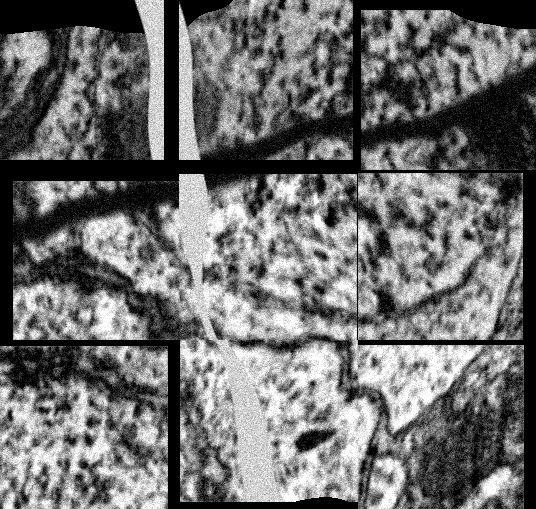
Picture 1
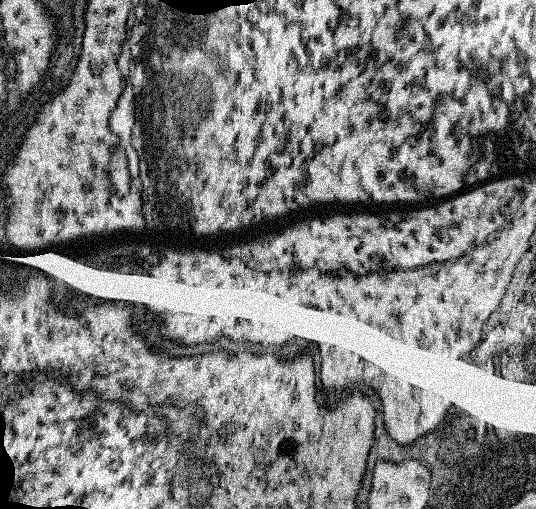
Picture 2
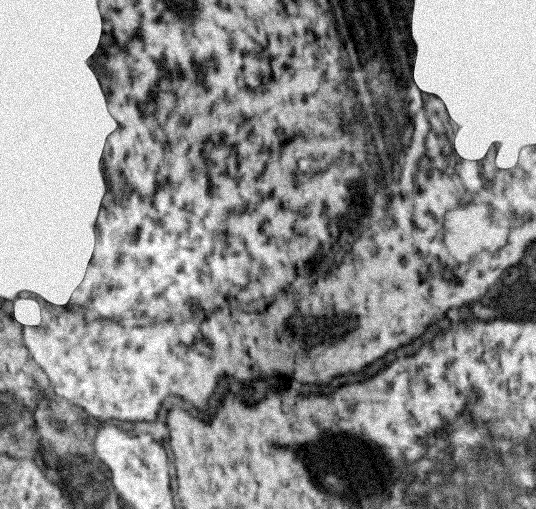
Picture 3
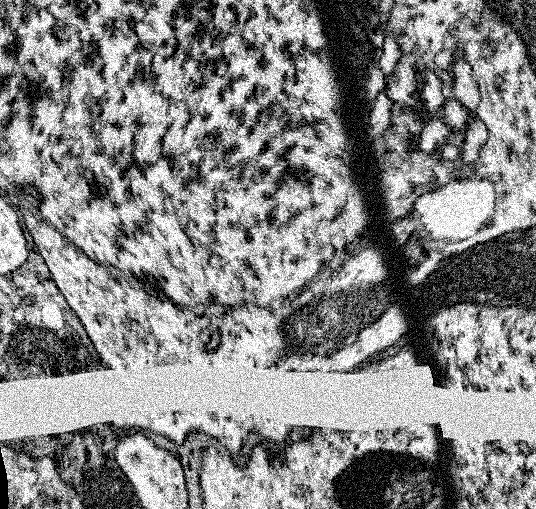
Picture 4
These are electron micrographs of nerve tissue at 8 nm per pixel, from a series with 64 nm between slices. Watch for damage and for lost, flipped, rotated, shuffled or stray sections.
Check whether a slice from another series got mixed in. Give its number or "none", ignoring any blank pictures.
none

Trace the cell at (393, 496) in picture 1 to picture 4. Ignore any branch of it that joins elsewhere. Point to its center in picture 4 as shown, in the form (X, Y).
(158, 482)

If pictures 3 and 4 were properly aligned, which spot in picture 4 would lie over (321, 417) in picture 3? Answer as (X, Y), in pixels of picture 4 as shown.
(357, 452)

